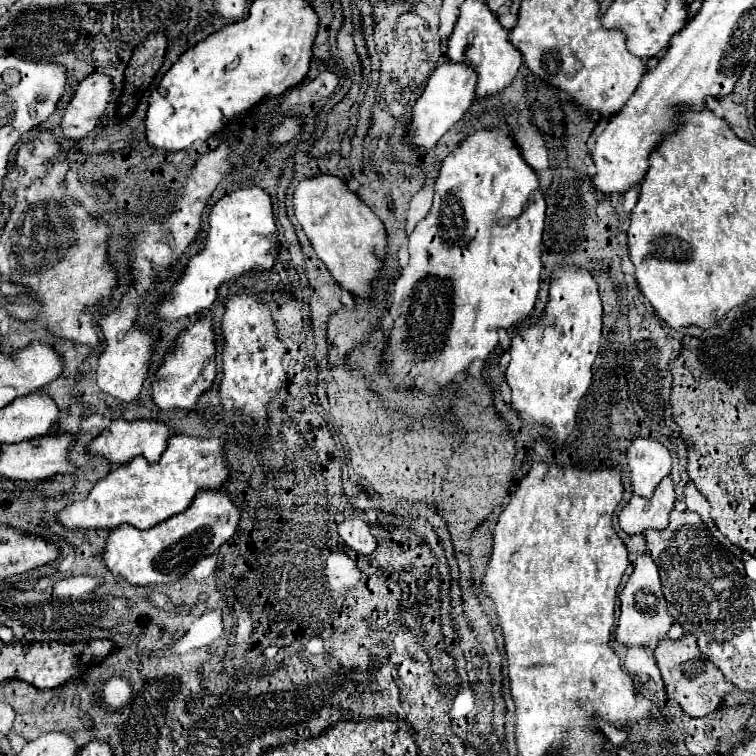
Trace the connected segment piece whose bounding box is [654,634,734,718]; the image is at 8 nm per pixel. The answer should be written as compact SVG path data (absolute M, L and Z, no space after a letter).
M686 634L678 640L668 640L668 638L660 640L654 650L654 656L660 668L668 698L676 700L682 706L682 710L692 718L712 714L714 710L720 708L722 700L734 690L734 686L724 680L722 672L700 654L696 646L696 638L692 634Z

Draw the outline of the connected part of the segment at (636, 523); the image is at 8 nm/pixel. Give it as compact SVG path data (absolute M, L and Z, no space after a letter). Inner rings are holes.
M666 476L654 490L652 498L632 496L618 514L618 524L626 534L642 534L648 528L664 528L668 526L668 514L674 506L674 500L674 484Z

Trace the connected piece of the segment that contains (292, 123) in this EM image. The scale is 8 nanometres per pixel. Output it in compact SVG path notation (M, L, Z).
M286 118L280 126L276 126L270 132L270 142L274 144L286 144L290 140L294 140L300 134L300 120L298 118Z

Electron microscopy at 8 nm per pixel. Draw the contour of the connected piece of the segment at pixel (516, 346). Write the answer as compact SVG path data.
M576 266L554 268L544 316L530 330L514 336L510 344L512 360L506 370L506 382L512 390L510 404L526 426L554 426L556 442L566 442L576 426L580 400L592 382L592 364L598 354L600 336L602 304L590 270Z

